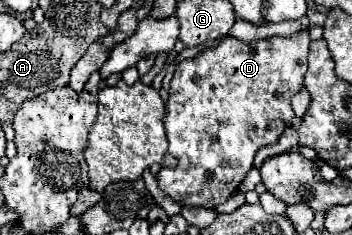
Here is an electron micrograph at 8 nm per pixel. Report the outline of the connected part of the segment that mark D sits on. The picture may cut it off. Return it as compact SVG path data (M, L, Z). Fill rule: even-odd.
M309 30L295 32L287 38L273 36L253 42L241 42L233 36L225 36L219 46L207 48L195 58L175 62L165 130L169 138L169 152L179 160L179 164L175 168L161 168L157 174L159 188L173 202L181 202L181 206L217 208L237 190L247 172L253 168L255 152L267 144L275 144L295 118L291 98L303 88L309 42Z

